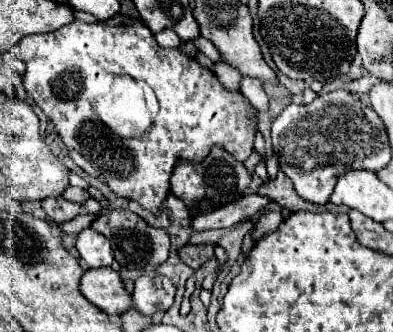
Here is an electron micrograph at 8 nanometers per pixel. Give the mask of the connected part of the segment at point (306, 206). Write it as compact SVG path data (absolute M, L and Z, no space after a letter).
M279 169L278 177L272 183L266 183L258 189L258 195L268 197L270 201L276 201L280 207L286 207L290 211L314 211L318 213L314 203L308 203L304 199L300 199L292 187L292 181Z

